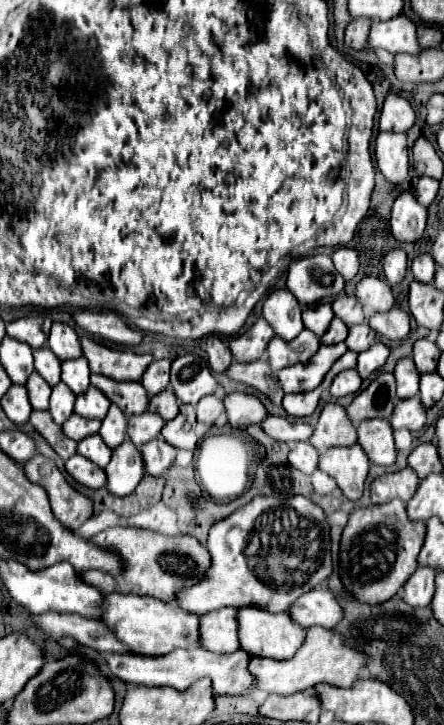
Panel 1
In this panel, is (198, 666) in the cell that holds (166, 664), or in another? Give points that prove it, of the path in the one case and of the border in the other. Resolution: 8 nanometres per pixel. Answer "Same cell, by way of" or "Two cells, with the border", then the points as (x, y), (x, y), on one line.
Same cell, by way of (182, 664)

